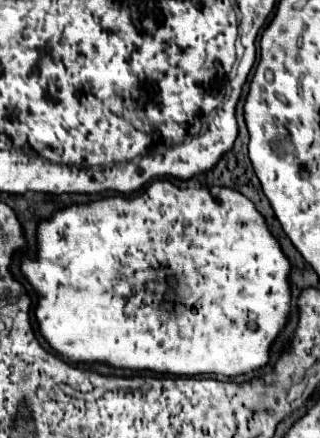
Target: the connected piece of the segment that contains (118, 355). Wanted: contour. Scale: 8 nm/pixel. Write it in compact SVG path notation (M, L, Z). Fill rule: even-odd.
M157 179L153 181L145 193L135 195L135 197L121 197L121 195L111 195L103 197L99 201L89 201L81 205L69 205L63 209L53 211L49 219L41 219L35 231L37 237L37 253L35 255L23 255L21 259L21 273L31 285L37 303L35 303L35 319L39 325L39 333L43 339L53 347L55 353L59 353L65 361L75 363L75 365L91 365L91 363L103 363L115 369L133 369L133 371L151 371L160 375L175 375L181 377L195 377L195 375L225 375L225 377L235 377L235 375L247 375L253 373L269 363L271 357L271 345L279 337L279 333L285 329L291 317L291 263L287 255L283 253L279 241L271 237L273 233L267 227L265 217L257 211L255 203L247 199L243 193L235 191L233 187L217 187L217 195L211 193L207 185L199 187L177 187L169 179ZM129 263L135 271L141 271L141 277L147 281L145 285L137 287L137 301L139 301L139 315L137 317L125 317L123 315L123 305L125 299L119 297L113 287L119 279L119 267ZM163 277L167 279L167 291L157 289L157 281ZM179 319L187 319L187 329L179 327Z

